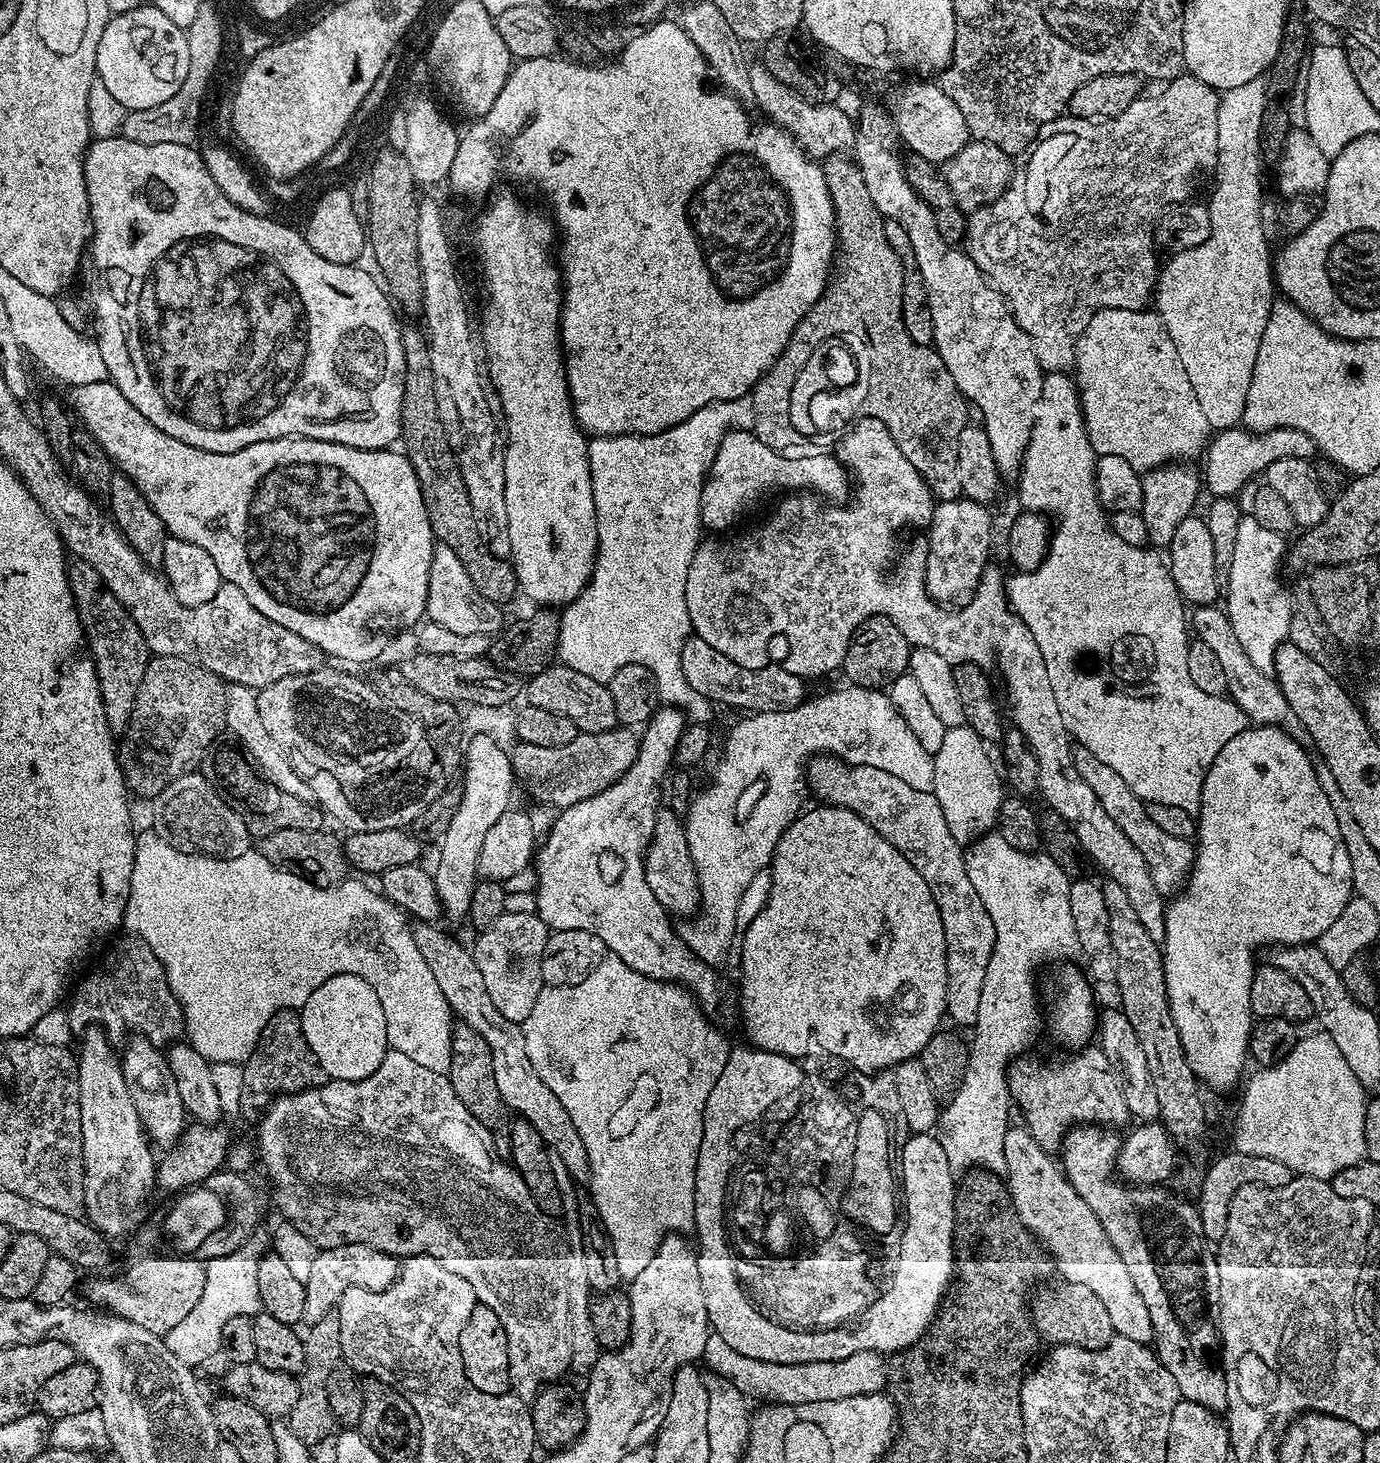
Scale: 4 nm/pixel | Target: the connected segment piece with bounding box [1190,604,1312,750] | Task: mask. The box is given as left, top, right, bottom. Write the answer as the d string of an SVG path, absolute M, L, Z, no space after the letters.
M1216 604L1193 607L1190 612L1190 628L1195 639L1206 642L1214 658L1218 658L1218 666L1222 666L1228 683L1227 695L1248 715L1253 725L1280 728L1286 734L1290 734L1290 738L1294 738L1294 742L1301 744L1304 749L1312 748L1312 739L1306 726L1302 726L1298 714L1290 710L1290 702L1286 702L1286 694L1282 694L1280 685L1269 673L1258 670L1258 666L1254 666L1250 658L1246 658L1246 652L1242 650L1238 637L1234 635L1234 626L1230 626L1230 618L1223 607Z

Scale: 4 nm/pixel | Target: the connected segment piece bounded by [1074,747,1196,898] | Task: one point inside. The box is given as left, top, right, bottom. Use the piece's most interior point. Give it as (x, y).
(1169, 859)

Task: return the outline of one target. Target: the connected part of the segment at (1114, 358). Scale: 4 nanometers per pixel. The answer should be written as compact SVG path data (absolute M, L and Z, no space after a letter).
M1103 308L1094 313L1076 343L1074 379L1080 390L1086 434L1097 457L1118 454L1143 474L1163 464L1191 461L1191 456L1199 457L1205 451L1204 443L1210 435L1206 414L1202 414L1198 398L1194 398L1194 386L1190 386L1190 378L1182 370L1182 358L1178 358L1174 341L1155 311Z

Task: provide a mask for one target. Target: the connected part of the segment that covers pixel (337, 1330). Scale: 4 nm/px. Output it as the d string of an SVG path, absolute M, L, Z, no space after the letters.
M335 1311L327 1312L322 1318L318 1318L318 1322L307 1325L303 1338L306 1362L298 1377L300 1393L286 1423L295 1437L300 1438L306 1445L315 1446L322 1443L328 1435L331 1437L332 1428L337 1427L334 1414L330 1410L330 1397L326 1394L326 1382L330 1382L330 1374L334 1374L334 1370L342 1364L342 1326L339 1315Z

